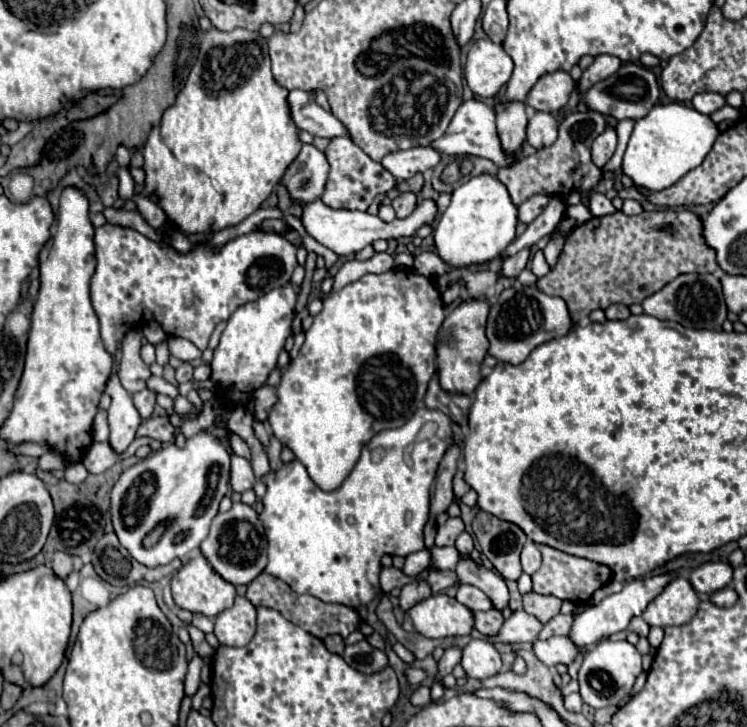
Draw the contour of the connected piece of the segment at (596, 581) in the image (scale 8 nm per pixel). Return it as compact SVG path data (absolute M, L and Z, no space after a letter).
M540 546L540 552L542 552L542 566L532 576L536 594L556 596L560 600L568 600L568 602L574 602L574 604L586 604L598 588L612 582L612 572L604 564L596 564L594 560L588 560L588 558L570 556L566 552L550 548L550 546Z

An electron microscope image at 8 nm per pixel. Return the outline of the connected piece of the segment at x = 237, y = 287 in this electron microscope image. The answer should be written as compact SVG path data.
M104 224L96 228L94 246L96 246L96 272L90 282L90 298L100 320L102 342L110 354L114 354L126 330L150 320L156 320L166 334L186 338L198 350L206 350L208 340L218 322L228 320L232 312L242 304L258 300L260 296L268 294L272 288L288 284L294 268L298 266L296 246L280 234L266 234L262 230L254 230L250 234L230 240L220 252L212 252L200 246L188 256L180 256L172 248L162 248L160 244L144 238L140 232L132 228Z

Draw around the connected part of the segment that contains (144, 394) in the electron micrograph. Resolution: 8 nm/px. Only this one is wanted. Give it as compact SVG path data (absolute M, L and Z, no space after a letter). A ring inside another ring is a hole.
M148 388L140 390L140 392L134 392L132 394L132 402L136 404L136 410L140 412L142 420L148 420L152 416L152 410L154 410L154 392L150 392Z

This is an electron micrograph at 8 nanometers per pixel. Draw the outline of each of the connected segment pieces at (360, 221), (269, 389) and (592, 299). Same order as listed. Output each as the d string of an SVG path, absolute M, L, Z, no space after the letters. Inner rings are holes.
M318 198L318 200L312 200L312 202L308 202L308 204L302 206L302 218L300 220L302 220L306 232L312 238L316 238L326 248L334 250L338 256L348 256L348 254L356 254L358 250L362 250L364 246L368 246L368 244L372 244L376 240L392 240L392 238L414 236L422 226L434 224L436 222L436 216L438 216L438 206L430 198L422 200L408 218L404 218L404 220L392 220L392 222L382 222L378 216L372 216L368 212L334 210L334 208L328 208Z
M264 384L262 388L258 388L254 392L254 410L256 410L256 418L260 422L268 420L268 414L272 410L272 406L276 404L276 388L270 384Z
M656 210L638 216L616 212L612 216L592 218L570 232L558 264L536 286L548 296L560 296L568 304L572 320L578 324L596 308L606 310L612 304L630 306L642 302L680 274L716 272L714 250L704 244L700 232L702 222L690 210L672 214Z

